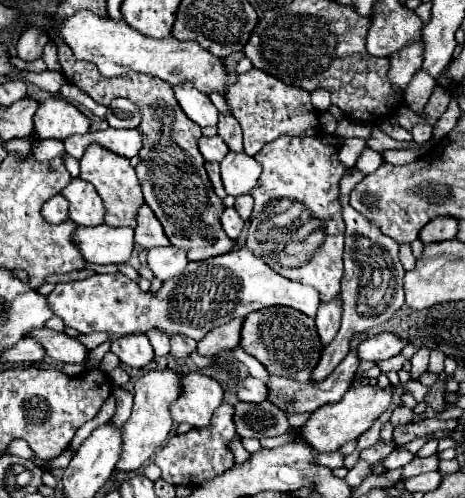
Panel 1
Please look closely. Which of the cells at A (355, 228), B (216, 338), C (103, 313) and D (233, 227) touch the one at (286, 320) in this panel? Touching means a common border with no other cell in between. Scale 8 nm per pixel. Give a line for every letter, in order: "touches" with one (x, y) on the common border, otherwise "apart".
A: touches (315, 364)
B: touches (240, 332)
C: touches (282, 305)
D: apart

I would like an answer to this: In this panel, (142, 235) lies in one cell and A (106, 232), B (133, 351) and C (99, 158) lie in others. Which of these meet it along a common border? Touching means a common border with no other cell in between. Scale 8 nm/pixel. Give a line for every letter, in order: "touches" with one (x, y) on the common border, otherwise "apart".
A: touches (133, 238)
B: apart
C: touches (137, 214)

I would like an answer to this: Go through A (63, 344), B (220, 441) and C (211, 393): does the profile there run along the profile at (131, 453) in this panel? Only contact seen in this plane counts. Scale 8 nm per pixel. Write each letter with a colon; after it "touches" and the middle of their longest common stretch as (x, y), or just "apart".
A: apart
B: touches (159, 448)
C: touches (177, 398)

